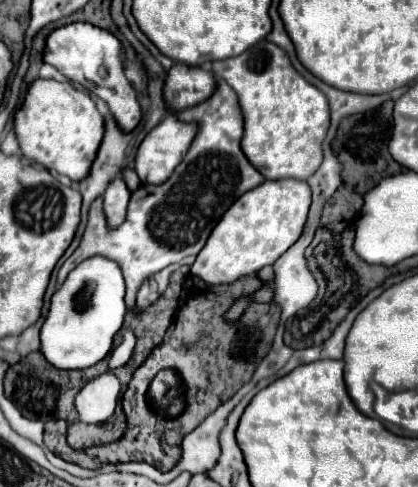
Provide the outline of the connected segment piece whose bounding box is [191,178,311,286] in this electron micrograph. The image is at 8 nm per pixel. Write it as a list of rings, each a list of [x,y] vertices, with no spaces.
[[[285,178],[265,180],[261,186],[245,192],[229,212],[221,218],[221,224],[213,228],[205,248],[197,254],[191,274],[207,284],[231,284],[239,278],[259,272],[263,266],[271,266],[285,250],[289,250],[301,236],[311,204],[311,190],[307,182]]]

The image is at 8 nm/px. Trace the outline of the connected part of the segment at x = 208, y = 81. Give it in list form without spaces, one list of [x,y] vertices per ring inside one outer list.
[[[175,64],[169,70],[163,86],[163,100],[171,112],[181,112],[205,102],[213,94],[213,84],[215,82],[211,72]]]

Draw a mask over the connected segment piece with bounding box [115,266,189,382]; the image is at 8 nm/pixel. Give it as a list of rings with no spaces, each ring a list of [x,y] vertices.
[[[181,266],[171,276],[171,284],[169,284],[165,296],[161,296],[161,300],[157,300],[153,304],[153,308],[147,308],[141,314],[127,314],[125,316],[125,324],[129,324],[129,328],[135,332],[137,346],[133,350],[131,360],[123,368],[115,370],[115,374],[121,382],[129,382],[133,372],[147,360],[151,350],[161,342],[161,338],[163,338],[165,330],[169,328],[171,318],[177,310],[181,286],[183,286],[183,280],[187,274],[189,274],[189,266]]]

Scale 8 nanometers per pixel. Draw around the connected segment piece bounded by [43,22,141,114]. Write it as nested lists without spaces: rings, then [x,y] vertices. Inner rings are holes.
[[[73,22],[67,26],[55,28],[47,36],[45,50],[43,50],[43,62],[55,66],[69,80],[75,80],[79,84],[89,82],[89,90],[95,92],[101,100],[105,100],[113,114],[113,108],[141,108],[137,102],[135,90],[131,88],[129,80],[123,74],[119,50],[121,50],[121,42],[111,32],[101,30],[93,24]]]

